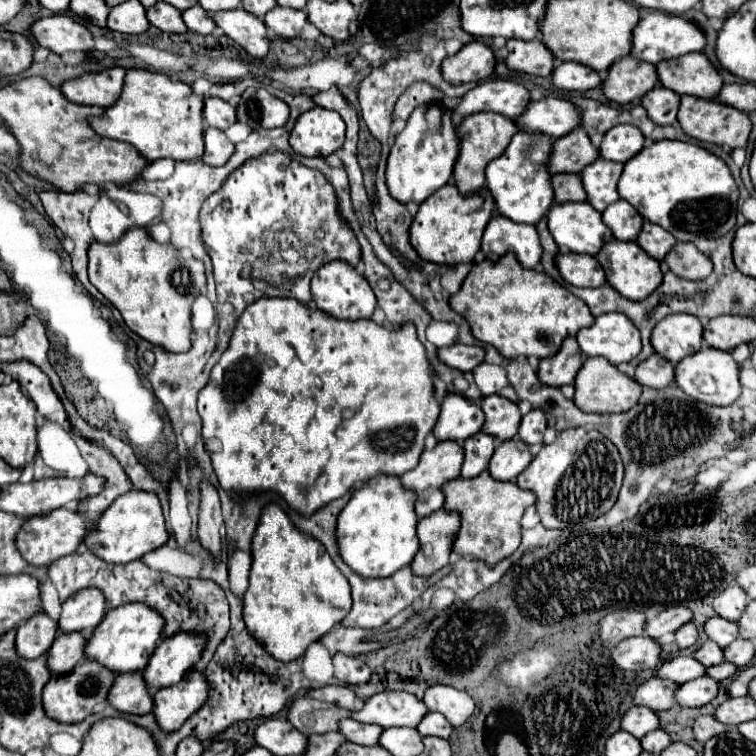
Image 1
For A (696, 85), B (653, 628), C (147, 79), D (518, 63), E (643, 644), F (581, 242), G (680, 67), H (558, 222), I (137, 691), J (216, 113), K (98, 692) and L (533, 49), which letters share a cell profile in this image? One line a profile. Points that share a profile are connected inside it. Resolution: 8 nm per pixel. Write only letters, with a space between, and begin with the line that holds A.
A G
B
C
D L
E
F H
I
J
K

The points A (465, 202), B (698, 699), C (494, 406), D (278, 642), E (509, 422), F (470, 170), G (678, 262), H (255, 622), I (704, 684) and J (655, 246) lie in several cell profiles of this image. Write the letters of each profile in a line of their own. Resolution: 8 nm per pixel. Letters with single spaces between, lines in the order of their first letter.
A
B I
C E
D H
F
G
J

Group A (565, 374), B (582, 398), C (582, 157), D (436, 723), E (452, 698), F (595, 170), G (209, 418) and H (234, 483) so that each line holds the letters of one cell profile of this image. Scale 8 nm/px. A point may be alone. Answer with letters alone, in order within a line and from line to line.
A
B
C
D
E
F
G H

